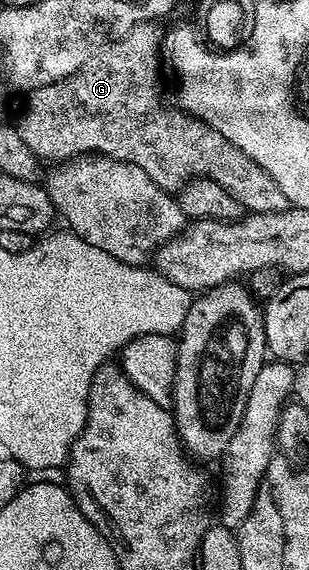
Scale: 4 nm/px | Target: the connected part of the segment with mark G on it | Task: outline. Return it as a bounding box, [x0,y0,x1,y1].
[17,22,288,213]

